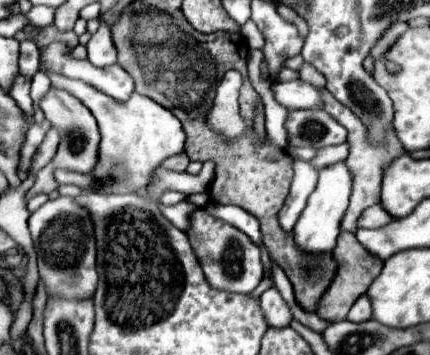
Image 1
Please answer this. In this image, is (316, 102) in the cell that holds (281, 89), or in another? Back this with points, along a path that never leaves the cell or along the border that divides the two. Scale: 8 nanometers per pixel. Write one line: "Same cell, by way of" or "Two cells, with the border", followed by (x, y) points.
Same cell, by way of (299, 96)

